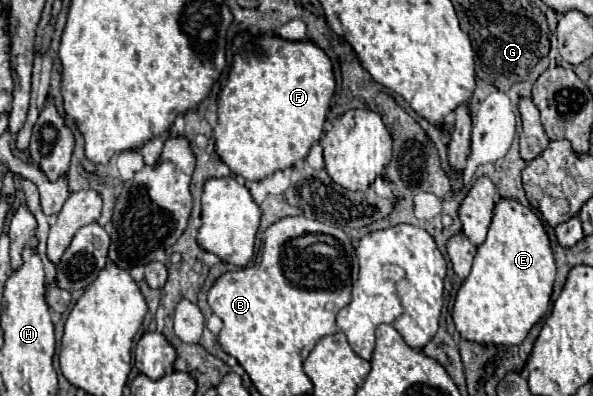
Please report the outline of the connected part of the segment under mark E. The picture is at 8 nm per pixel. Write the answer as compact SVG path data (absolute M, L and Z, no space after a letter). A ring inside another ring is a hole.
M502 198L494 206L492 224L488 228L484 244L478 246L478 252L474 256L472 272L462 282L456 302L454 302L454 324L462 338L480 342L480 344L520 344L530 328L544 316L544 312L550 306L550 294L552 284L556 278L556 266L554 256L550 248L548 234L542 226L542 220L526 206L516 202L514 198Z

